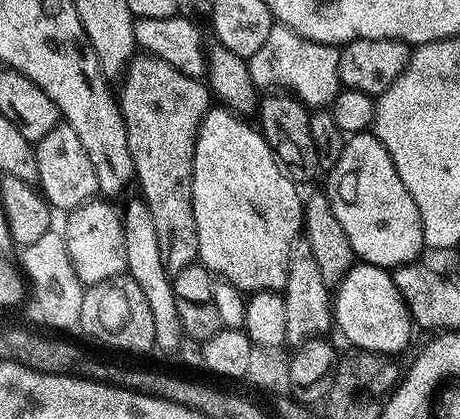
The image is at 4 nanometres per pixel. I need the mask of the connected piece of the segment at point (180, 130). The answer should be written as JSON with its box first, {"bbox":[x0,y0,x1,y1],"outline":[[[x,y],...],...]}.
{"bbox":[118,53,210,276],"outline":[[[147,53],[133,58],[123,78],[124,89],[118,93],[120,112],[124,115],[124,124],[130,145],[130,157],[136,170],[135,182],[140,183],[139,194],[154,217],[154,229],[158,229],[158,249],[162,249],[162,265],[169,276],[176,276],[197,262],[198,225],[194,225],[194,201],[192,200],[192,166],[196,148],[196,131],[210,106],[210,91],[203,82],[178,73],[166,61]]]}

